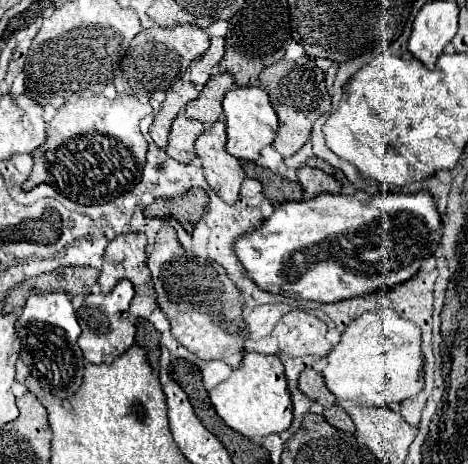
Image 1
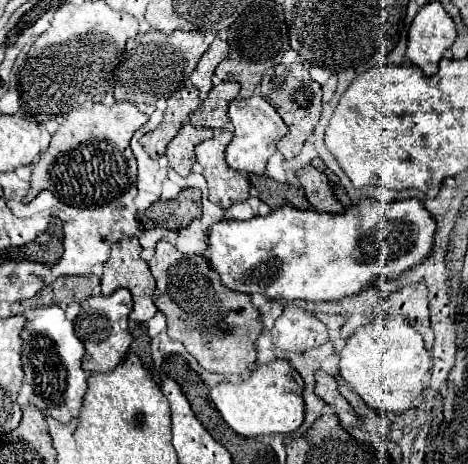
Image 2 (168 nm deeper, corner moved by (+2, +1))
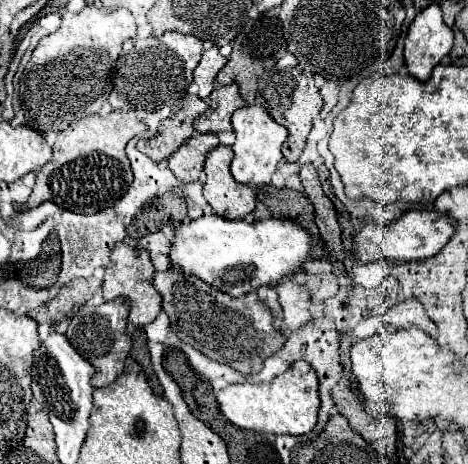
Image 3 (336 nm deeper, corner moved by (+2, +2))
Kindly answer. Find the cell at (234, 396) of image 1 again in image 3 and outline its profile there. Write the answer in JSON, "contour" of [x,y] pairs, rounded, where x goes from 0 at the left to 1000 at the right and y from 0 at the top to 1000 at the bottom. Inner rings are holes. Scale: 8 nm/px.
{"contour":[[[624,780],[620,793],[581,823],[560,828],[491,828],[462,849],[474,892],[517,927],[577,931],[577,935],[658,935],[675,918],[679,897],[679,815],[658,780]]]}

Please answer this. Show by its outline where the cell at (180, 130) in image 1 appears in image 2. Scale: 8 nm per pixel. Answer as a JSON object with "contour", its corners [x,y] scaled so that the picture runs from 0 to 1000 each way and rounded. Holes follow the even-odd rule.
{"contour":[[[397,265],[376,291],[376,300],[368,300],[368,308],[355,317],[355,338],[363,347],[363,360],[389,381],[406,377],[410,356],[419,351],[419,334],[415,334],[419,308],[432,308],[453,291],[457,291],[453,278],[432,278]]]}

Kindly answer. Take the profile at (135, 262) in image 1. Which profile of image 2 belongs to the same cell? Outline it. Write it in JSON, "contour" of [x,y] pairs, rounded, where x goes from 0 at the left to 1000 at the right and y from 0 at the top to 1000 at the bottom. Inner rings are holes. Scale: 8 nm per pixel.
{"contour":[[[269,511],[269,515],[239,528],[235,558],[222,567],[222,588],[218,588],[214,614],[218,614],[218,636],[239,636],[256,619],[265,619],[282,631],[286,662],[278,670],[278,692],[316,692],[329,683],[333,657],[325,653],[325,636],[329,636],[333,610],[329,610],[329,597],[316,580],[316,567],[299,554],[299,524],[291,511]]]}

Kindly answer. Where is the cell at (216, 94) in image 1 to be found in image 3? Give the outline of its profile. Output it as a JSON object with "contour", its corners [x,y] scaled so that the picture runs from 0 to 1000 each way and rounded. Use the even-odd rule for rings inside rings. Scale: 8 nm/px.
{"contour":[[[491,181],[491,185],[453,194],[453,203],[444,207],[444,224],[449,233],[436,246],[427,246],[427,254],[419,254],[415,263],[415,276],[427,289],[440,289],[440,284],[466,289],[466,284],[496,280],[491,250],[500,246],[500,237],[517,233],[526,220],[513,211],[509,185]]]}

